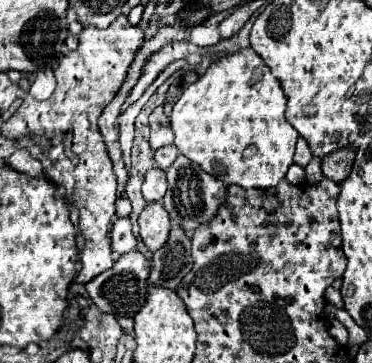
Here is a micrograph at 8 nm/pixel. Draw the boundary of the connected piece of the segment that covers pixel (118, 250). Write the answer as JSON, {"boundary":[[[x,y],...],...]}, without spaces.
{"boundary":[[[118,218],[114,222],[112,232],[110,232],[110,242],[112,242],[112,252],[116,256],[136,250],[136,238],[132,234],[132,226],[130,226],[128,218]]]}

